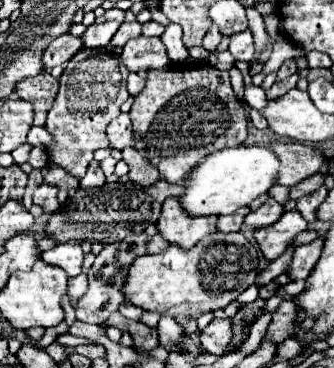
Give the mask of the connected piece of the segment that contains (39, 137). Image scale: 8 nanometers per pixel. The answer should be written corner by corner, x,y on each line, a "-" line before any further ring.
32,127
30,133
28,133
28,143
34,145
34,147
40,147
44,149
48,155
50,155
50,147
52,147
52,135
48,135
48,129
46,127

